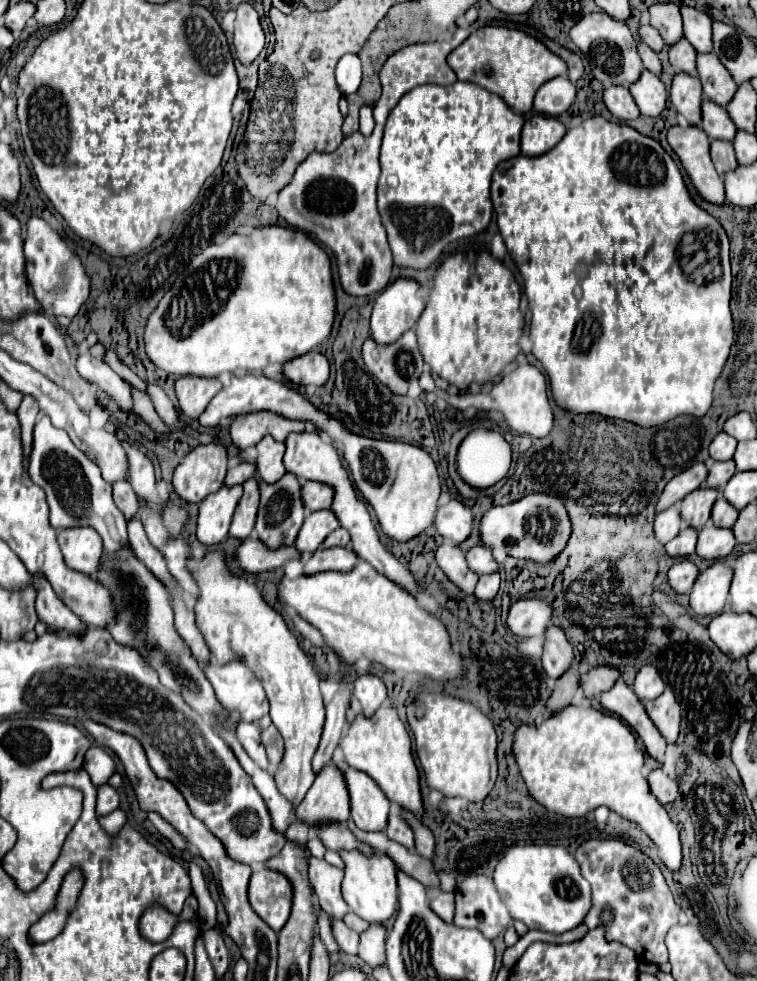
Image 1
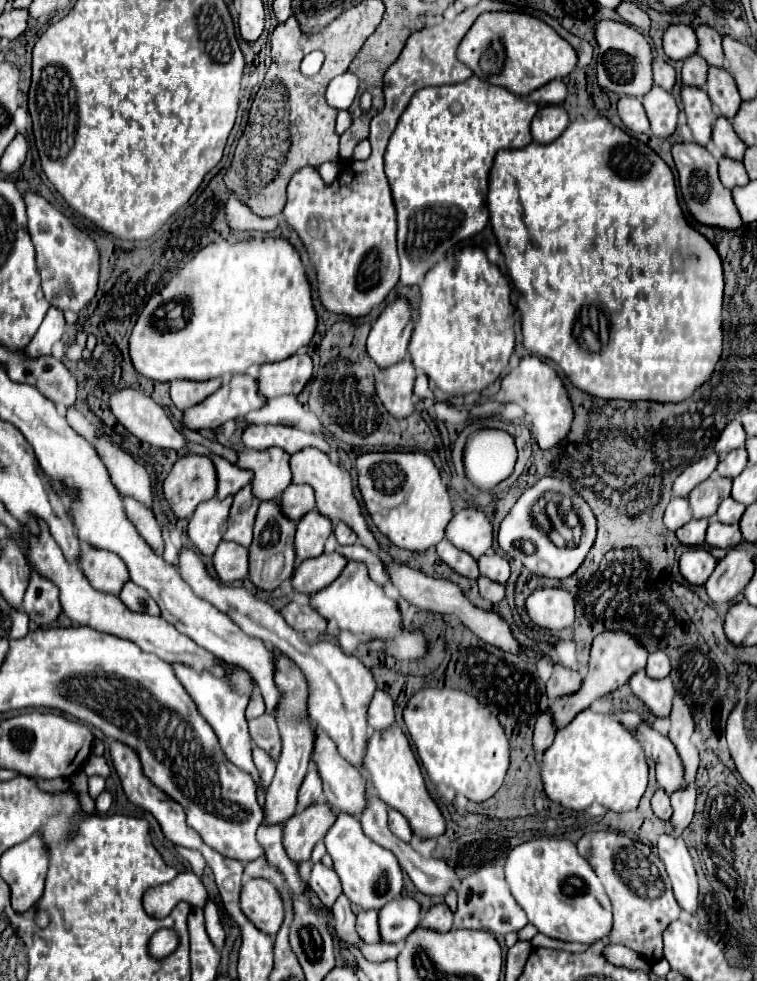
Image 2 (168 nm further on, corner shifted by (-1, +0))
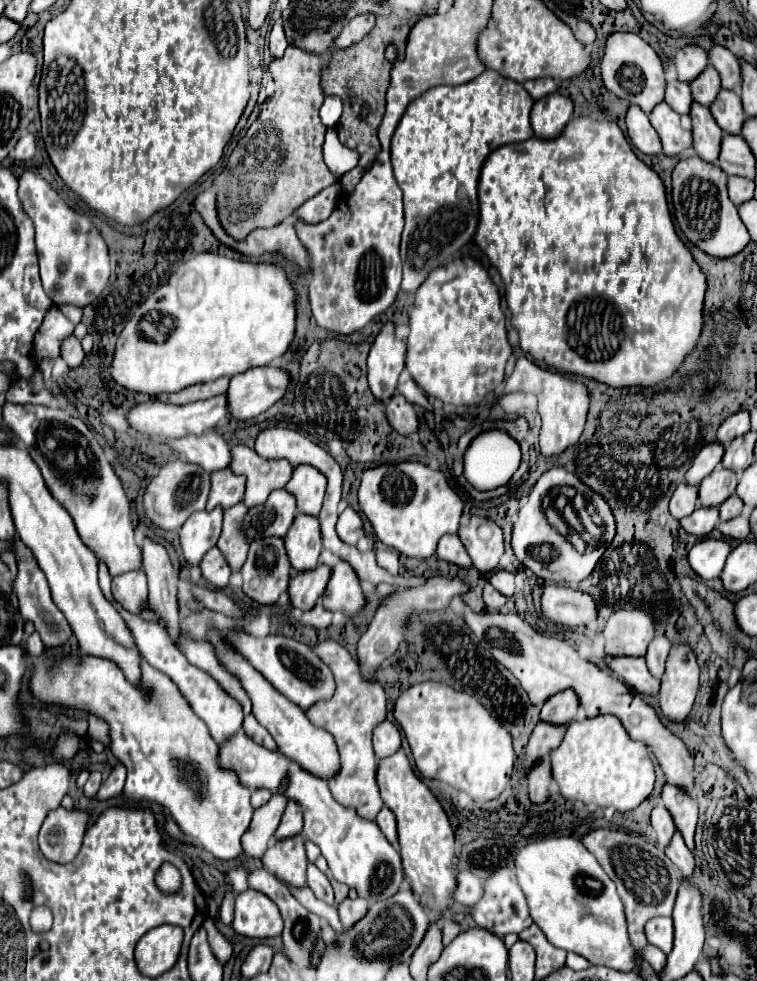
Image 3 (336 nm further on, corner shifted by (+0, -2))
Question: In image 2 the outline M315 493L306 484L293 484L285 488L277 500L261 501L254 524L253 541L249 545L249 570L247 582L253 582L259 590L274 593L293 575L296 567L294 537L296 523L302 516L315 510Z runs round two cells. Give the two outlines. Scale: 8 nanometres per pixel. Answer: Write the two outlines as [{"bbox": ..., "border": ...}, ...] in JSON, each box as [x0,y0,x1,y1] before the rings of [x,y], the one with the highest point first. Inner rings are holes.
[{"bbox":[277,483,316,523],"border":[[[291,483],[277,500],[280,501],[284,516],[296,523],[299,523],[303,515],[316,509],[313,488],[306,484]]]},{"bbox":[247,501,296,593],"border":[[[261,501],[254,524],[253,541],[249,545],[249,570],[247,582],[253,582],[259,590],[274,593],[279,586],[293,575],[296,567],[294,537],[296,522],[284,516],[280,508],[280,501]]]}]

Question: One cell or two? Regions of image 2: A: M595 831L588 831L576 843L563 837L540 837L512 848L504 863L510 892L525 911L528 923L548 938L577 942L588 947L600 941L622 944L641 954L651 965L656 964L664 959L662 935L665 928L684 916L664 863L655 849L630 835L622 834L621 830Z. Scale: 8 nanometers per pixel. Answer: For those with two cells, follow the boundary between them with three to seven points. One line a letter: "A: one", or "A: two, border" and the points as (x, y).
A: two, border (576, 843), (578, 853), (586, 859), (600, 879), (611, 902), (613, 923), (607, 941)

